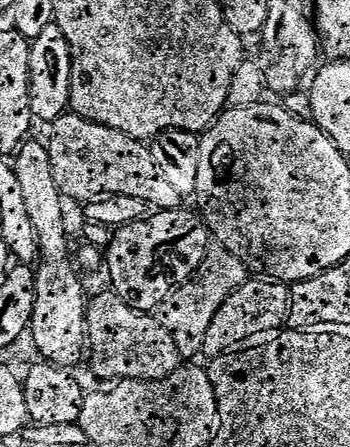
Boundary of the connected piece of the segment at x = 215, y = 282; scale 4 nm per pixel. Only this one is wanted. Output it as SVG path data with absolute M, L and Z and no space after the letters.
M225 249L223 256L217 258L221 258L219 264L215 260L207 260L207 264L201 264L203 272L196 273L199 275L199 280L195 280L195 284L187 281L176 287L155 311L163 328L171 332L171 340L175 340L175 348L179 348L181 357L185 360L196 359L193 357L205 350L207 328L211 328L211 320L215 320L215 312L219 312L221 305L251 278L249 267L229 250Z

